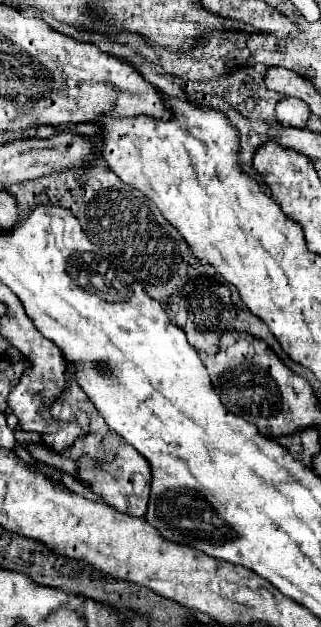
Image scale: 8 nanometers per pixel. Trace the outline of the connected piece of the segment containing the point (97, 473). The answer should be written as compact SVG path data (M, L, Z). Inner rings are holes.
M123 444L119 450L119 460L111 462L109 468L99 468L97 464L89 462L87 456L83 456L77 462L77 470L79 470L79 478L83 480L83 484L91 486L93 492L101 494L105 498L107 504L111 504L113 508L117 508L119 512L125 512L129 516L139 516L143 518L147 512L147 500L149 500L149 484L151 484L151 468L147 464L147 460L143 460L143 456L131 448L129 444Z

